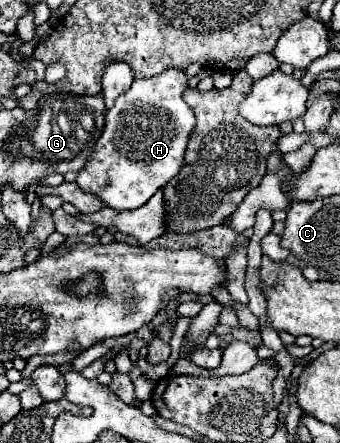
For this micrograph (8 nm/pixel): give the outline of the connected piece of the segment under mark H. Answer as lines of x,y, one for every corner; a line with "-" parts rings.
172,69
150,79
136,79
132,87
120,99
116,99
114,107
106,113
106,127
102,131
102,137
98,139
88,159
88,165
84,165
76,177
78,187
86,193
100,197
106,207
116,211
126,211
144,205
160,187
164,187
164,183
168,183
168,179
176,177
184,163
184,149
188,135
196,123
192,109
182,99
186,87
188,79
184,71
172,71

